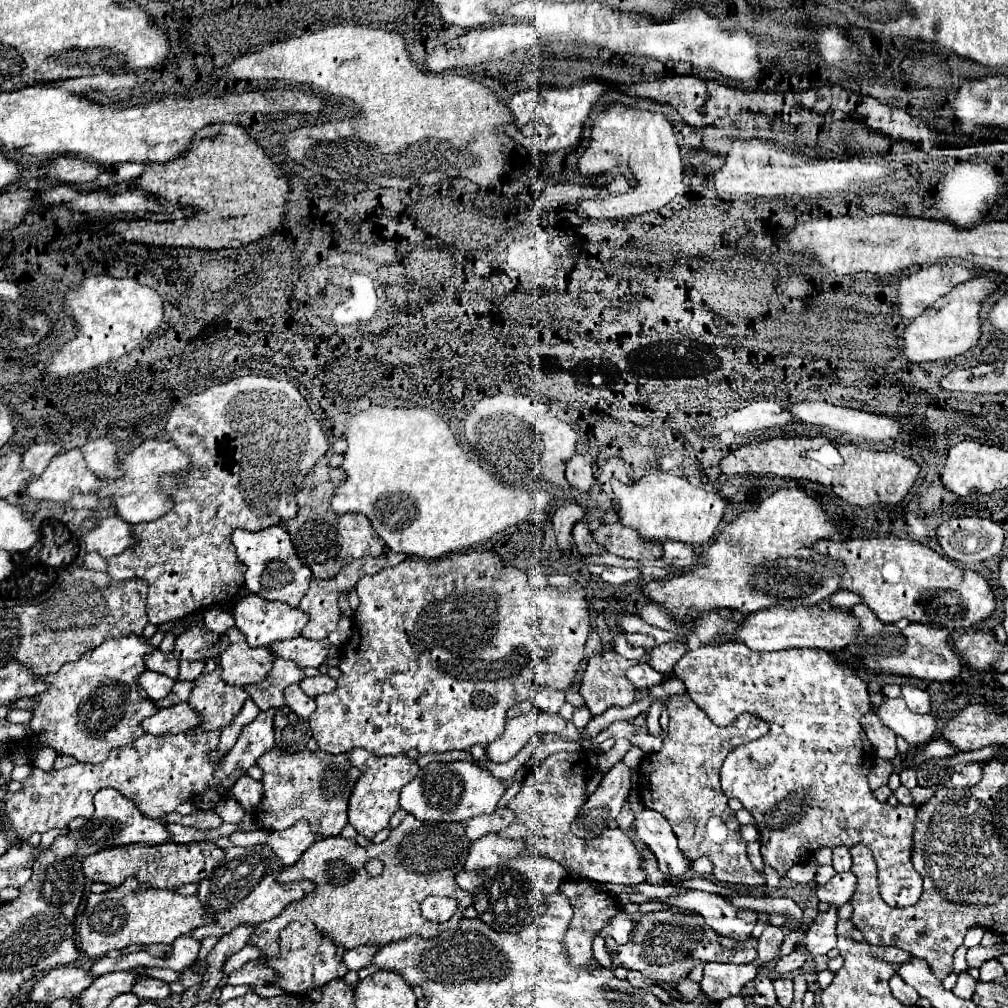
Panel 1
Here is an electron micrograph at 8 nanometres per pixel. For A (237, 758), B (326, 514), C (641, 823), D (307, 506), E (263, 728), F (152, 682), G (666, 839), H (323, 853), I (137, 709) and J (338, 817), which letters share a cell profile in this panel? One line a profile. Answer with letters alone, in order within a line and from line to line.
A E
B D
C G
F
H
I
J

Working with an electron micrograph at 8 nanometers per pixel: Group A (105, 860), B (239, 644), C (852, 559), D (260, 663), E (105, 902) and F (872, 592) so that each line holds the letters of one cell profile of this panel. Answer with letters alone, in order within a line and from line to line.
A
B D
C F
E

